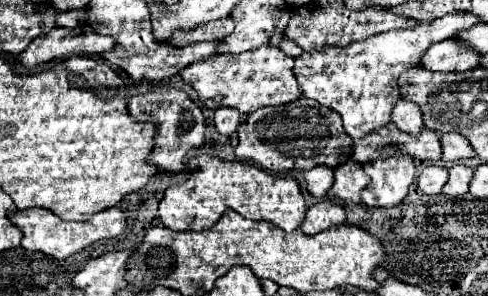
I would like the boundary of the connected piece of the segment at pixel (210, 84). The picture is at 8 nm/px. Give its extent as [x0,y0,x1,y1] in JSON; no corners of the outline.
[179,46,303,114]

